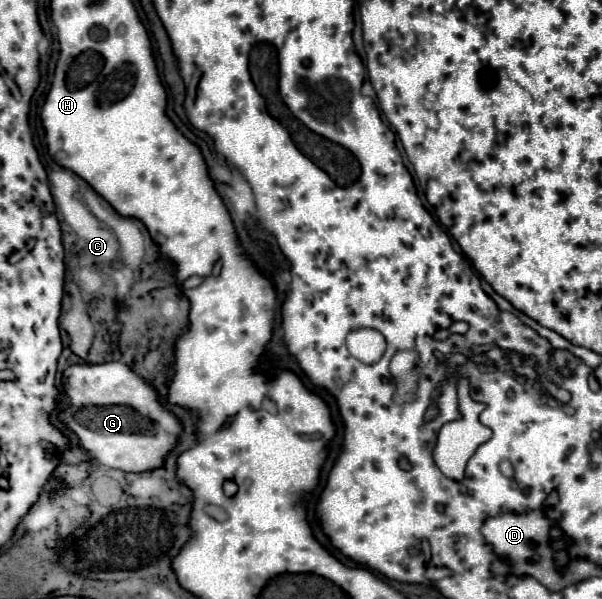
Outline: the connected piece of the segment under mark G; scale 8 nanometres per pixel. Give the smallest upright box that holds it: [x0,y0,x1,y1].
[58,361,182,473]

